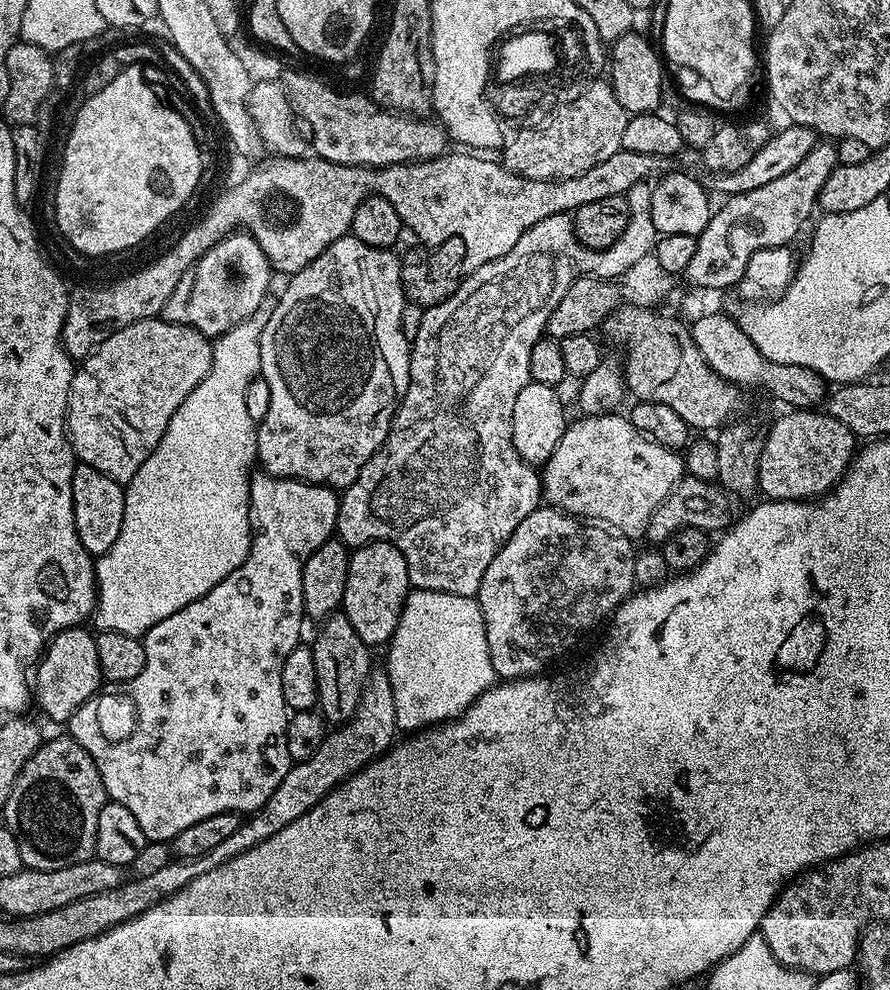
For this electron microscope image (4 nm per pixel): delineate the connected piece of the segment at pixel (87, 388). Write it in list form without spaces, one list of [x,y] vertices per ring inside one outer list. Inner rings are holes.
[[[163,318],[139,320],[111,332],[90,355],[79,361],[72,373],[66,431],[77,461],[94,466],[94,470],[102,470],[102,474],[115,480],[132,480],[138,466],[142,466],[142,462],[146,462],[146,458],[158,446],[178,406],[182,406],[194,386],[206,378],[212,365],[212,346],[213,341],[203,336],[197,328],[172,324]]]

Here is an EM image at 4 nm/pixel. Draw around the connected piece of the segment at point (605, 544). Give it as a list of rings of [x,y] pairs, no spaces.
[[[541,506],[522,518],[518,530],[494,554],[494,562],[486,566],[482,586],[475,595],[486,626],[490,662],[494,662],[501,681],[541,675],[547,664],[566,655],[591,628],[598,627],[604,619],[605,623],[620,603],[633,595],[637,587],[634,562],[638,548],[632,544],[633,537],[599,522],[585,522],[560,508]]]

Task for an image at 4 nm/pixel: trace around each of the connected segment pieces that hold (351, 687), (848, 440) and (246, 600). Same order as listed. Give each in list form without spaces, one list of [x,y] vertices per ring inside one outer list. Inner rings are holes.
[[[333,614],[319,625],[320,633],[310,644],[314,654],[314,674],[318,674],[318,708],[325,721],[342,726],[356,712],[368,675],[374,671],[369,645],[358,638],[354,626],[342,614]]]
[[[788,410],[767,429],[760,455],[761,493],[769,500],[814,500],[841,480],[858,451],[858,438],[823,410]]]
[[[263,470],[257,471],[250,479],[250,526],[252,527],[252,545],[248,551],[246,562],[234,570],[210,594],[190,602],[178,614],[170,614],[170,618],[162,618],[158,626],[154,626],[142,639],[146,650],[146,666],[142,666],[142,674],[138,678],[128,680],[119,685],[116,692],[101,691],[91,696],[80,709],[72,715],[70,735],[77,740],[94,758],[98,770],[102,774],[104,788],[108,799],[113,804],[126,806],[130,814],[142,826],[142,834],[148,842],[171,842],[175,836],[182,834],[186,826],[194,826],[202,822],[202,818],[210,818],[214,814],[235,812],[251,814],[264,807],[264,803],[278,790],[278,782],[286,778],[294,761],[290,758],[290,750],[286,750],[286,726],[290,709],[282,698],[282,662],[286,662],[286,654],[301,643],[300,627],[306,624],[304,599],[302,598],[302,570],[306,566],[306,558],[318,550],[328,540],[333,539],[336,530],[336,519],[340,509],[340,496],[337,489],[328,488],[324,484],[308,484],[305,480],[291,480],[285,476],[271,476]]]

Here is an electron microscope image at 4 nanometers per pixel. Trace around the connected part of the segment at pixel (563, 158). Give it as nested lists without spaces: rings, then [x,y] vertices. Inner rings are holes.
[[[597,79],[596,83],[585,87],[578,98],[569,104],[563,104],[547,117],[548,122],[538,128],[523,127],[520,138],[512,141],[506,148],[502,163],[511,172],[519,172],[521,176],[531,180],[565,180],[578,174],[586,174],[590,166],[598,166],[598,162],[606,162],[610,154],[622,148],[622,133],[626,131],[629,113],[618,102],[611,83],[607,79]]]

